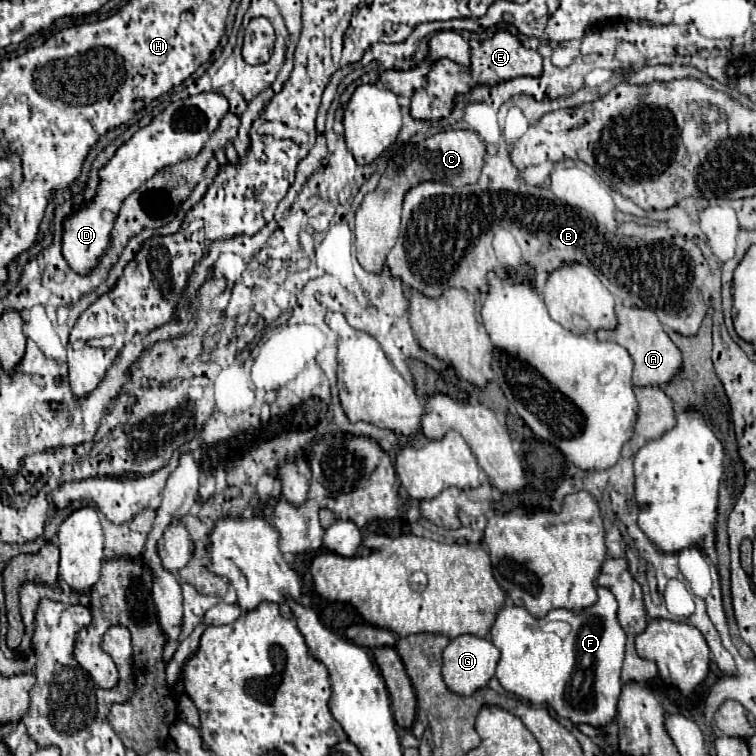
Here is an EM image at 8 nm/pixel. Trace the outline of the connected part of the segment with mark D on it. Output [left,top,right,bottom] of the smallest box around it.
[61,93,227,273]

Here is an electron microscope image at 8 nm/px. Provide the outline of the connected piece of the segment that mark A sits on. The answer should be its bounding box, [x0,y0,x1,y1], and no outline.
[597,305,681,387]

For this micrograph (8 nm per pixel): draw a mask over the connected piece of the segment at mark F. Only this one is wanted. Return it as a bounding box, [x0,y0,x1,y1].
[489,587,625,725]

